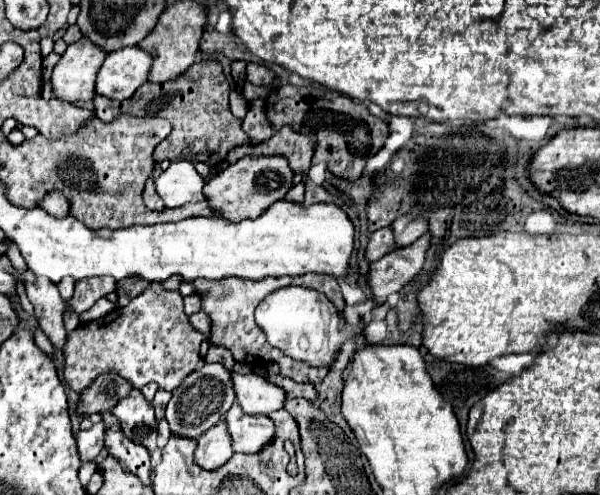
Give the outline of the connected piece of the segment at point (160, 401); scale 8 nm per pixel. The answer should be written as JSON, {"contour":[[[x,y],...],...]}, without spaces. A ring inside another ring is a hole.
{"contour":[[[158,390],[158,392],[156,392],[156,396],[154,396],[154,400],[152,400],[152,406],[156,408],[156,418],[158,418],[158,420],[164,416],[164,406],[168,404],[170,396],[172,396],[172,394],[166,392],[166,390]]]}

